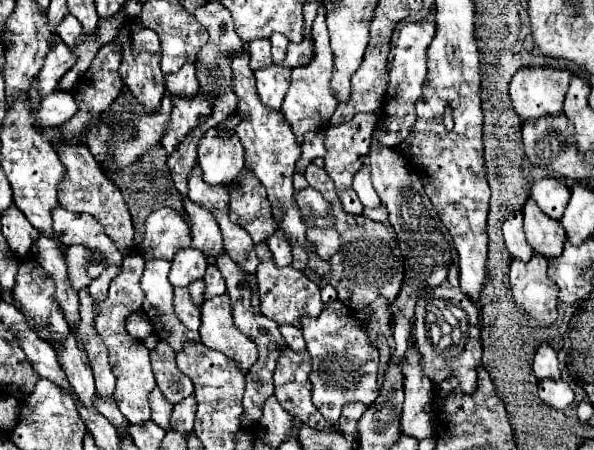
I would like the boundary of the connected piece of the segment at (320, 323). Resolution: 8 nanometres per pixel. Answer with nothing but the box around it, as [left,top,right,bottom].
[300,301,378,425]

